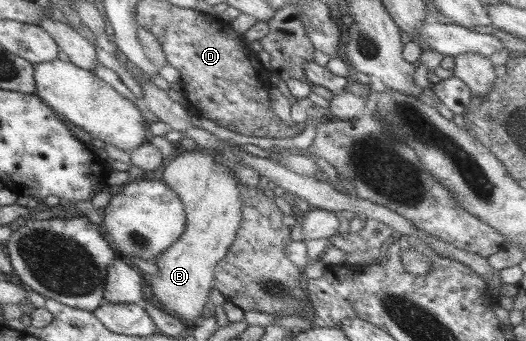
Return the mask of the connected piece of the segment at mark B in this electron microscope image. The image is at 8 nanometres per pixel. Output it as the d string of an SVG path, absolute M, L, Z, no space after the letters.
M177 150L159 170L158 177L180 199L186 224L181 237L154 259L157 275L146 280L161 308L185 323L197 323L210 300L216 265L228 254L241 221L241 198L233 170L215 160L211 152Z

